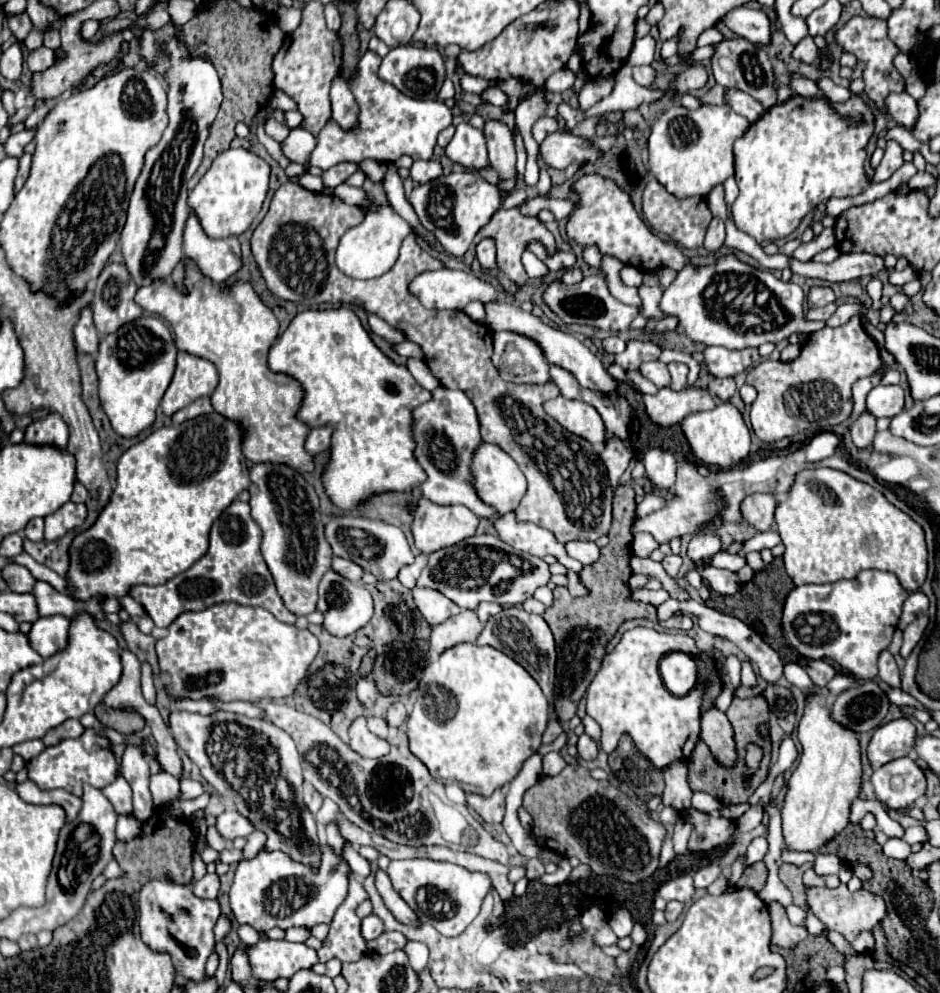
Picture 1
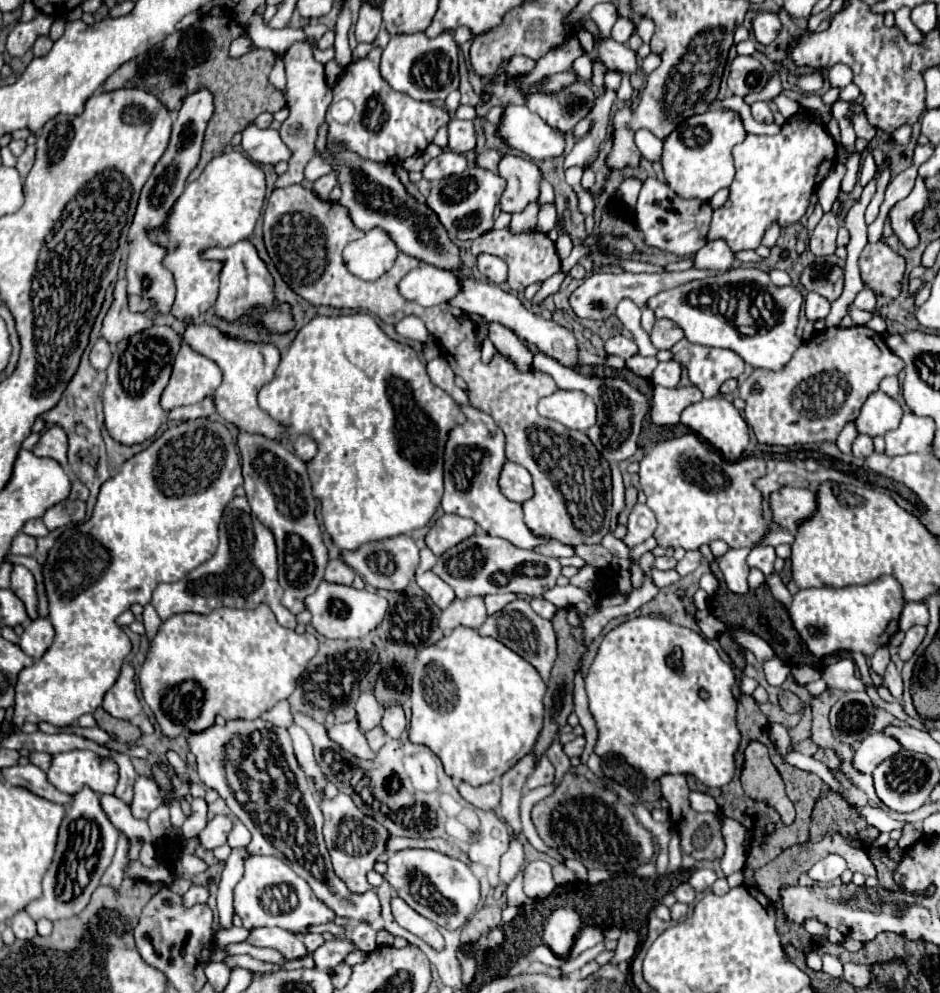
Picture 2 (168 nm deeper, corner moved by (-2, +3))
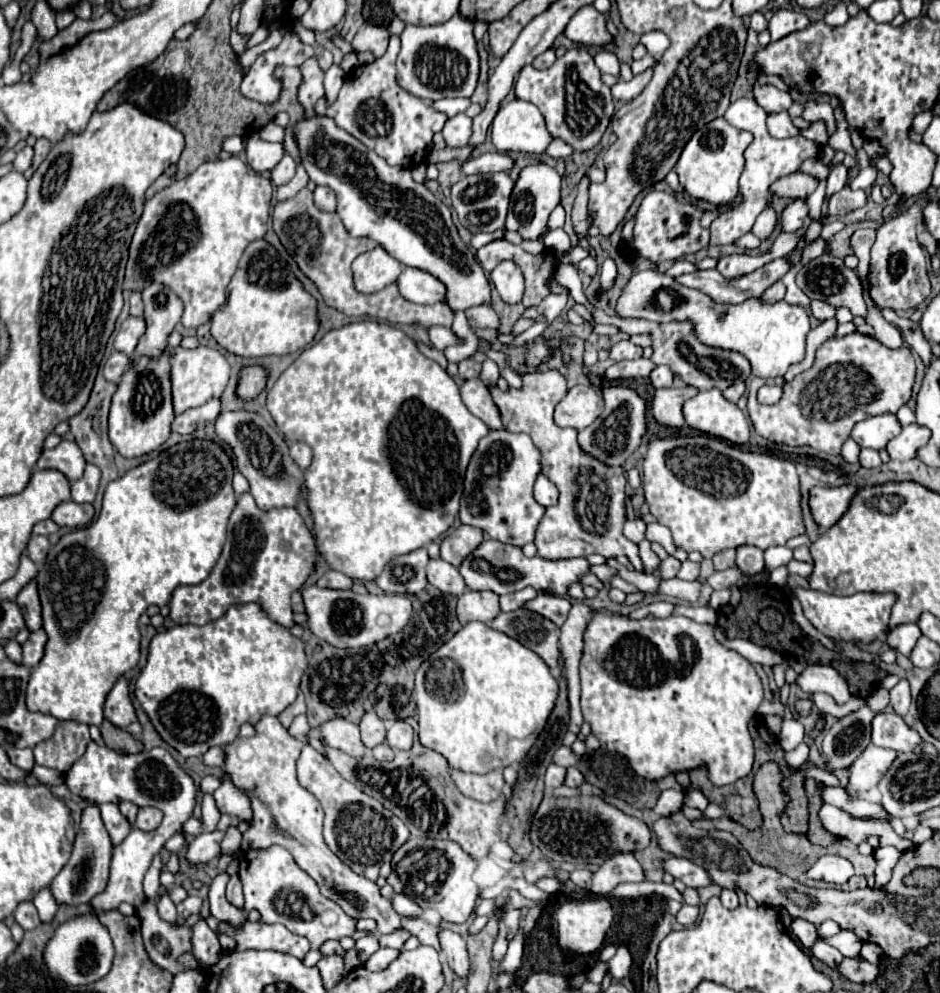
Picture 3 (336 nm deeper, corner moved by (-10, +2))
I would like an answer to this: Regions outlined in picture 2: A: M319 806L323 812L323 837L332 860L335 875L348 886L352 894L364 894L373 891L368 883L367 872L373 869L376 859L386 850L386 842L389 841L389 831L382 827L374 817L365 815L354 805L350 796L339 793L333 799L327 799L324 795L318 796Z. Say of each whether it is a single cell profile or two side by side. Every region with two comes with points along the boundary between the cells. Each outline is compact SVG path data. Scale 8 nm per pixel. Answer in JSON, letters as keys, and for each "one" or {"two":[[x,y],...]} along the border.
{"A":"one"}

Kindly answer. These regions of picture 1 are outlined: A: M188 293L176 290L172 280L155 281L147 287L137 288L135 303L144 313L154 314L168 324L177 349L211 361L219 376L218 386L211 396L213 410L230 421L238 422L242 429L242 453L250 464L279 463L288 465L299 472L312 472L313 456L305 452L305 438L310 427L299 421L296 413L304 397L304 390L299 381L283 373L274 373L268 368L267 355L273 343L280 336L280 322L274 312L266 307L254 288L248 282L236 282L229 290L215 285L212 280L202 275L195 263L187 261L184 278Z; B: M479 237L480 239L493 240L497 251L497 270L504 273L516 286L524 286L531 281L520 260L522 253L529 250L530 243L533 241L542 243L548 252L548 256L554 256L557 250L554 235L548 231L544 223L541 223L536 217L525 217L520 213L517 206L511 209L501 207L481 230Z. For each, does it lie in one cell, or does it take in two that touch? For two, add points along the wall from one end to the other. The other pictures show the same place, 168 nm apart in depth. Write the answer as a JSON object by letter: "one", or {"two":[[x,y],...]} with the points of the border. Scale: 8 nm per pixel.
{"A":"one","B":"one"}

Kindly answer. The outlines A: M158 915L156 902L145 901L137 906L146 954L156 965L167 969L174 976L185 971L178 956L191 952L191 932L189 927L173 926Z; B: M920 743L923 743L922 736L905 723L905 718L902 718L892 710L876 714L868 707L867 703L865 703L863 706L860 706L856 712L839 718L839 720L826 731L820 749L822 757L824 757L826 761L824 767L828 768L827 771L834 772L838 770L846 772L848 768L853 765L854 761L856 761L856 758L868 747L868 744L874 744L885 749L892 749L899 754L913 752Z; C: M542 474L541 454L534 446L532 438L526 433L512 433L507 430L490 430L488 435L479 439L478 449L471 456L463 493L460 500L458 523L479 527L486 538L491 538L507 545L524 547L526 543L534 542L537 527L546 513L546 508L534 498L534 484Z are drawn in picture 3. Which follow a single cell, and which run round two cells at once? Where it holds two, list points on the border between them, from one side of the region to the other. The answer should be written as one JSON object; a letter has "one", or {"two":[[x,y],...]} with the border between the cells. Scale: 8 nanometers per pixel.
{"A":"one","B":{"two":[[877,714],[871,719],[871,743]]},"C":"one"}

